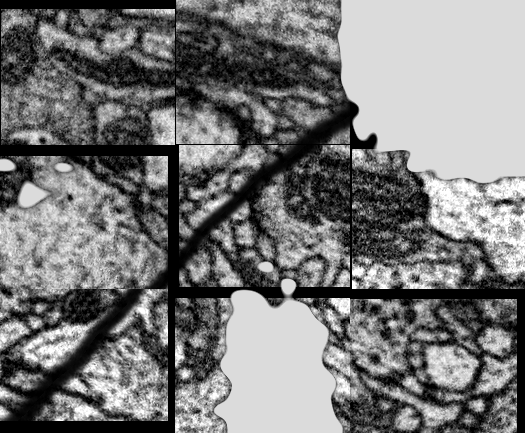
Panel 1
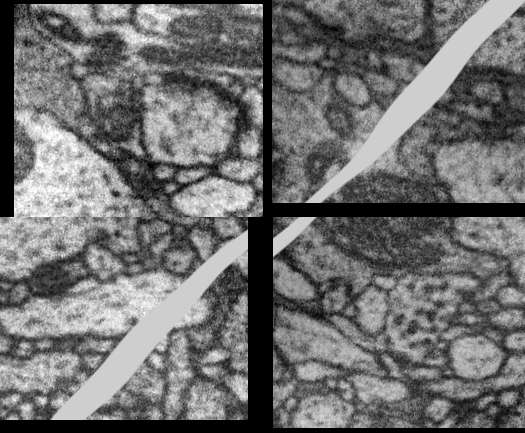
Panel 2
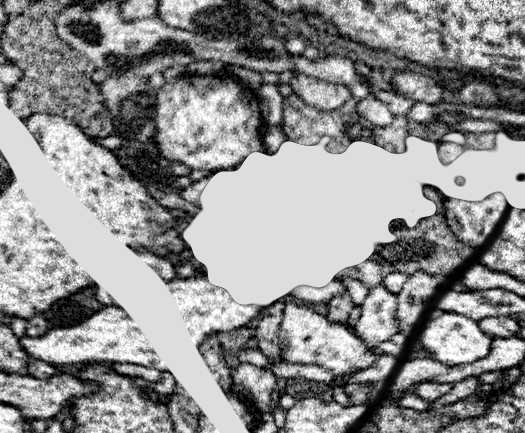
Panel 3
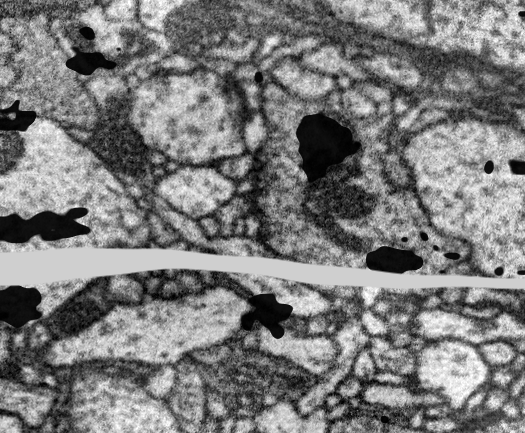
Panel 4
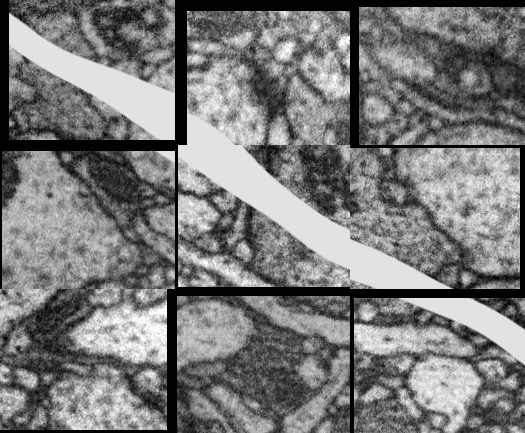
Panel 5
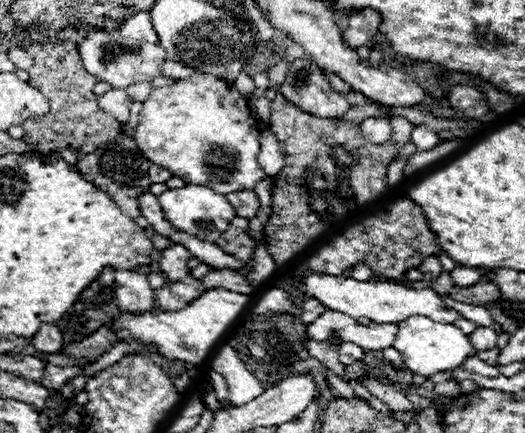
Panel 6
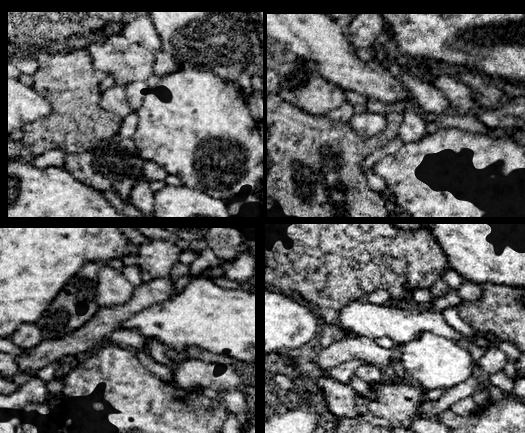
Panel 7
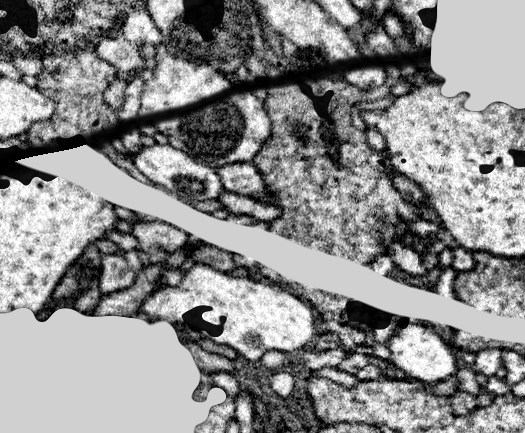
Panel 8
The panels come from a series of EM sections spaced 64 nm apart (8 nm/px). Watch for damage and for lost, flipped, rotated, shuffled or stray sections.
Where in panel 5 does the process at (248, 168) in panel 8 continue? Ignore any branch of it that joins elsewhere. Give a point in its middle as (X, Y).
(227, 201)

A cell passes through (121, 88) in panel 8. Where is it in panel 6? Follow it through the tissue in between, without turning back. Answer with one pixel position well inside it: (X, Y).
(116, 103)

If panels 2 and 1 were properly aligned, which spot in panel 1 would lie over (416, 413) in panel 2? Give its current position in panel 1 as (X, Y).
(388, 418)

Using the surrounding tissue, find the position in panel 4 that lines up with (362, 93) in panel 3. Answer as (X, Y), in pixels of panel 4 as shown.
(344, 82)

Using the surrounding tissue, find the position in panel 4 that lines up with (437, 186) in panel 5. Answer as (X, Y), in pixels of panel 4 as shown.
(439, 178)

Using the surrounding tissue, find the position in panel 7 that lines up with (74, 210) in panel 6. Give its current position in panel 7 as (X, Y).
(70, 209)

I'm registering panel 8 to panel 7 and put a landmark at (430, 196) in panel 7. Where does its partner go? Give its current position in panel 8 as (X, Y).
(425, 153)

